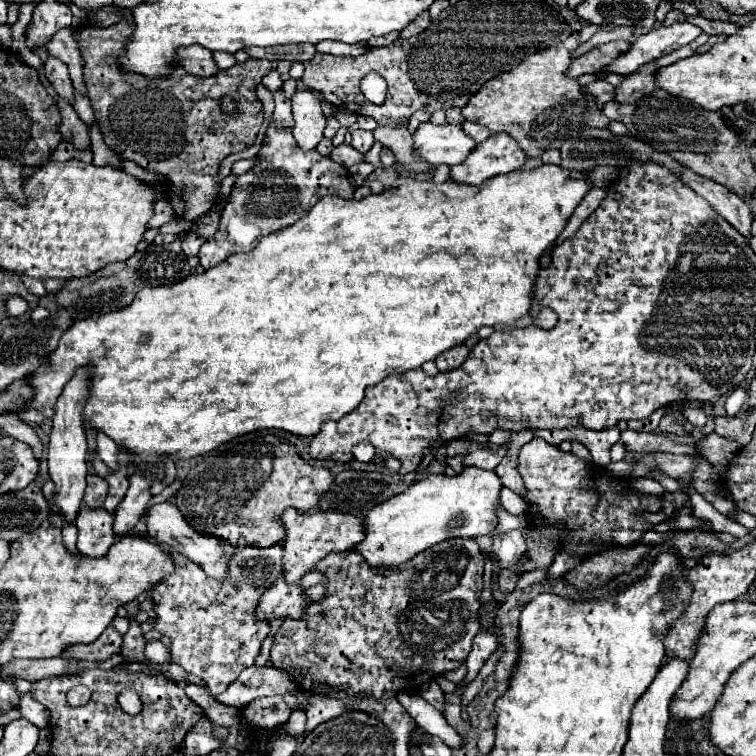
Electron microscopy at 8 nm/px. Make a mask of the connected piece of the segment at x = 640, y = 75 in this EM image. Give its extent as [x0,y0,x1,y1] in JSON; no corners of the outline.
[617,62,657,102]

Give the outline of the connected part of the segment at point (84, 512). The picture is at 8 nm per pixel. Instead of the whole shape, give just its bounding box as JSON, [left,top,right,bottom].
[75,508,115,556]

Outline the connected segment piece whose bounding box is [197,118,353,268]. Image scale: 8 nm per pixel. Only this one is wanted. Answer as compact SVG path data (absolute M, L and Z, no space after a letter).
M275 118L269 120L267 134L255 160L255 166L237 178L227 206L221 212L219 230L201 246L197 254L203 268L213 268L233 252L253 250L253 244L257 244L261 236L295 224L327 194L353 198L353 186L347 168L333 162L329 156L305 154L295 144L291 128L279 128Z

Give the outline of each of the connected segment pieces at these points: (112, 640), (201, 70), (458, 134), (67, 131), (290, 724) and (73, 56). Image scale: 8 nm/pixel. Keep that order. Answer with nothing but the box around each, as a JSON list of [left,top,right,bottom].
[[61,626,121,660],[177,44,219,76],[413,122,475,166],[57,96,89,150],[285,708,305,736],[45,28,85,94]]

